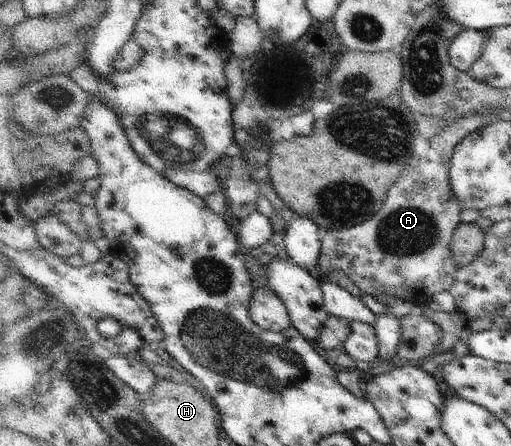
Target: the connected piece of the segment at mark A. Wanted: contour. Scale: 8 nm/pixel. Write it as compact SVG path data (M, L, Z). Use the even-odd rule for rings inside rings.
M476 114L458 118L456 122L450 123L446 130L442 130L434 140L430 141L431 147L420 157L418 164L414 168L408 168L408 176L391 188L388 204L384 204L384 208L372 220L354 228L327 230L322 239L319 275L327 279L330 271L340 270L364 294L373 294L378 298L389 294L417 306L428 305L435 295L449 291L455 284L456 275L460 270L453 255L453 237L460 226L460 214L464 210L451 185L451 158L454 148L463 138L488 125L490 120L492 116Z

